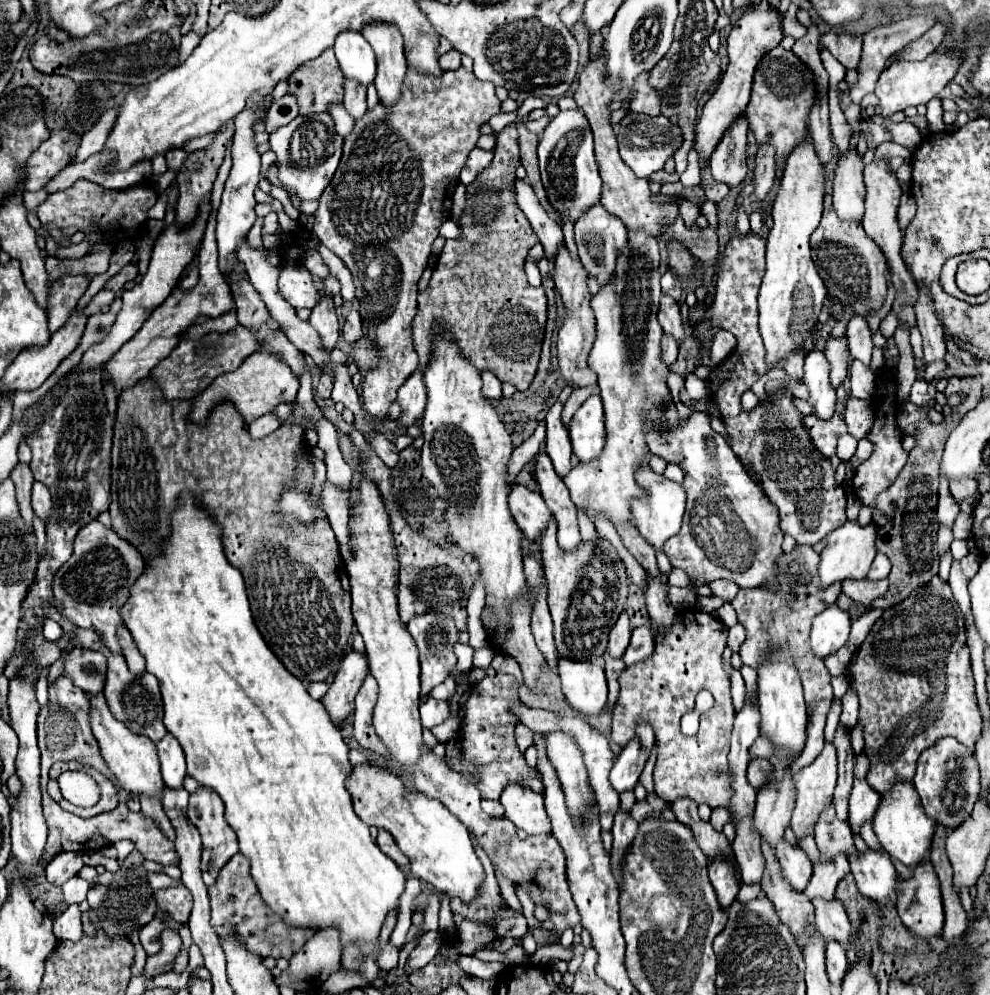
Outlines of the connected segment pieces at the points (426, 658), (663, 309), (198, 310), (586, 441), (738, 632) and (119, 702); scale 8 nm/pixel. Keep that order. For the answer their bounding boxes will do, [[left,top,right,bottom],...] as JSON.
[[408,611,460,695],[658,295,684,343],[102,139,234,391],[570,395,604,461],[728,625,744,653],[74,629,166,743]]

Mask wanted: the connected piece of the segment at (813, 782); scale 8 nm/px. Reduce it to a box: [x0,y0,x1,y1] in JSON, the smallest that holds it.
[792,743,838,837]

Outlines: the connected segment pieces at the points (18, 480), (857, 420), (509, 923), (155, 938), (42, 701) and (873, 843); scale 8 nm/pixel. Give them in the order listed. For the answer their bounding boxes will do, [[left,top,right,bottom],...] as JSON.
[[10,463,34,525],[844,397,874,439],[450,835,528,939],[140,911,168,955],[36,666,50,707],[860,822,882,850]]

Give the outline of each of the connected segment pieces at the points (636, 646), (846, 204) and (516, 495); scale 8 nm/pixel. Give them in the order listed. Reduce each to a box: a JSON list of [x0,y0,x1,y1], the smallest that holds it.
[[622,627,654,663],[834,149,864,221],[508,485,550,539]]

